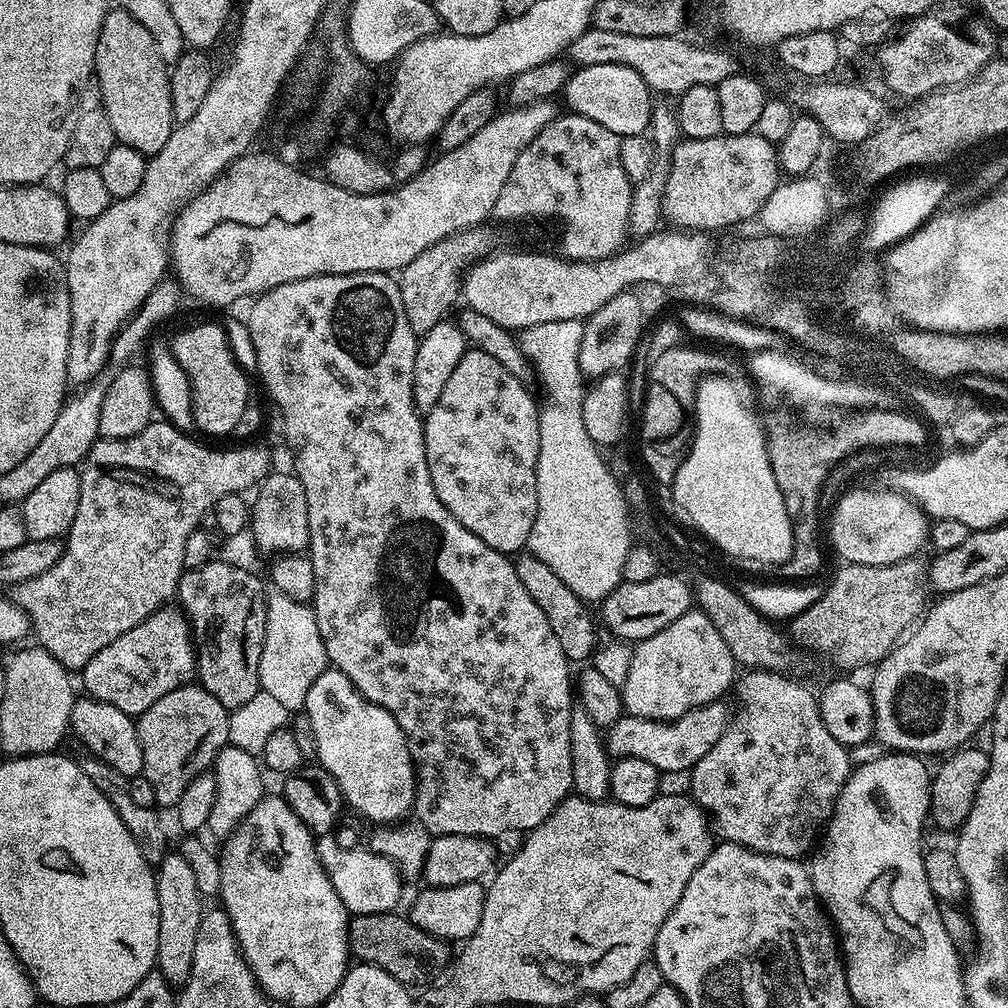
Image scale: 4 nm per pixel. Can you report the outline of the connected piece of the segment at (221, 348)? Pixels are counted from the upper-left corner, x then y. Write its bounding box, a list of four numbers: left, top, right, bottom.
[170,324,250,436]

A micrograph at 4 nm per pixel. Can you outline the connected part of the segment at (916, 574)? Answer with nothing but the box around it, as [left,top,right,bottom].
[786,558,922,668]

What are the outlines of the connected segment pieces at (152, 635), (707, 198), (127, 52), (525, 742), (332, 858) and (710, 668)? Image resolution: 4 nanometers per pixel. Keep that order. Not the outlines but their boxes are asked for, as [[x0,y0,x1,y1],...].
[[82,606,198,718],[661,132,782,234],[94,7,174,158],[248,272,574,838],[316,834,402,917],[620,610,738,720]]

